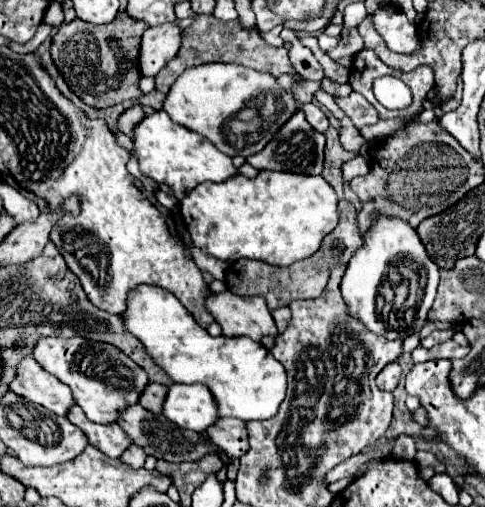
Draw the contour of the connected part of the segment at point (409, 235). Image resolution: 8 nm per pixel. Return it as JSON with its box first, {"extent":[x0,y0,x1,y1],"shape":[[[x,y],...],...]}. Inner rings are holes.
{"extent":[340,213,440,339],"shape":[[[378,213],[374,217],[370,229],[362,235],[362,247],[350,259],[340,289],[342,289],[344,301],[346,301],[348,311],[350,311],[352,317],[358,317],[370,331],[374,331],[378,335],[386,335],[388,339],[398,339],[398,337],[404,339],[404,337],[408,337],[412,333],[418,333],[424,327],[426,313],[432,307],[438,281],[440,281],[438,265],[434,265],[434,261],[426,253],[426,247],[424,247],[422,239],[418,237],[416,227],[412,227],[410,223],[404,223],[404,219],[400,219],[400,217],[380,215]],[[400,257],[408,257],[412,261],[418,261],[426,269],[428,285],[424,289],[424,295],[422,295],[420,303],[416,303],[416,305],[398,305],[396,307],[396,303],[394,303],[394,307],[392,307],[392,303],[388,303],[386,307],[378,307],[380,283],[386,279],[388,267]]]}

